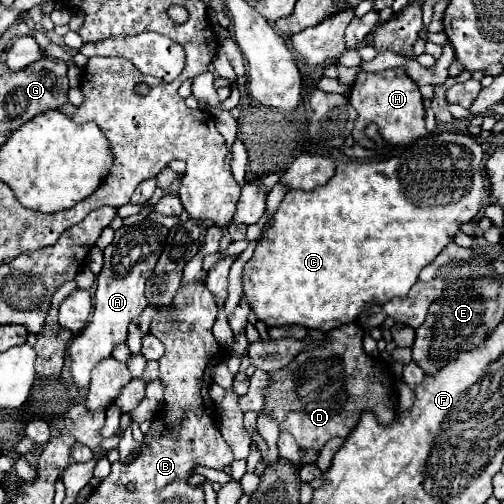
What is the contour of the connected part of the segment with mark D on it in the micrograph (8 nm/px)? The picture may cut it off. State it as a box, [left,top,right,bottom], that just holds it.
[260,323,396,453]

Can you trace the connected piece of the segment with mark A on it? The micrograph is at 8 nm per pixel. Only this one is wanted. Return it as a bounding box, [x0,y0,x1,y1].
[70,219,168,389]

